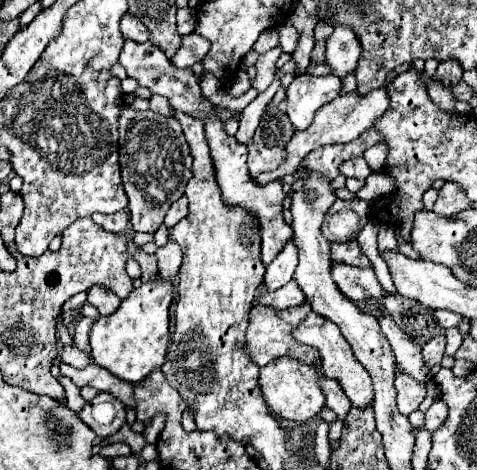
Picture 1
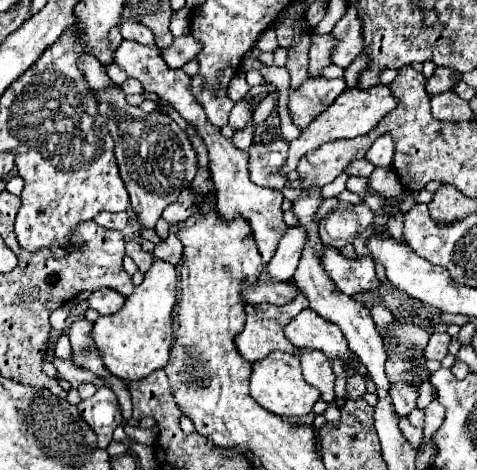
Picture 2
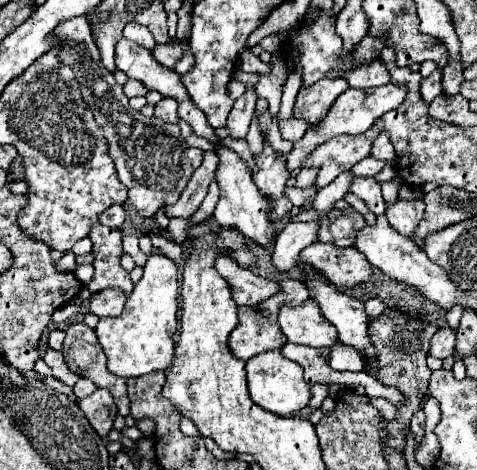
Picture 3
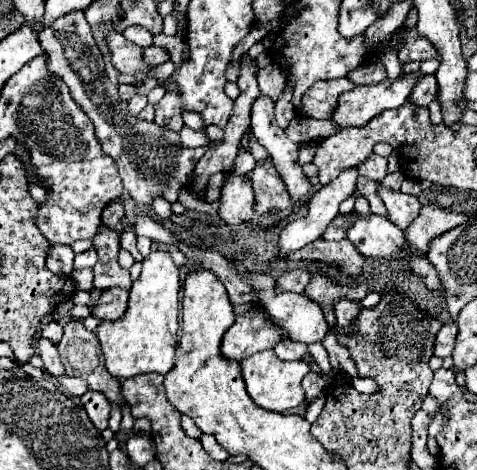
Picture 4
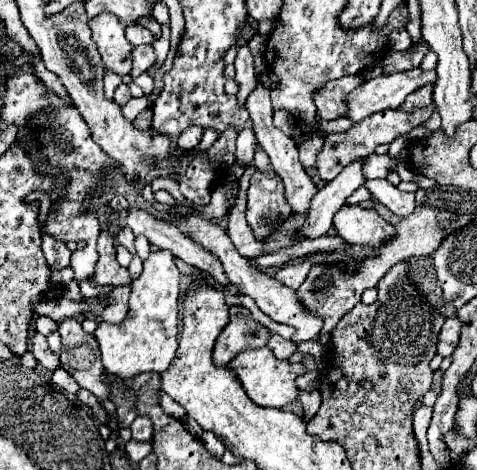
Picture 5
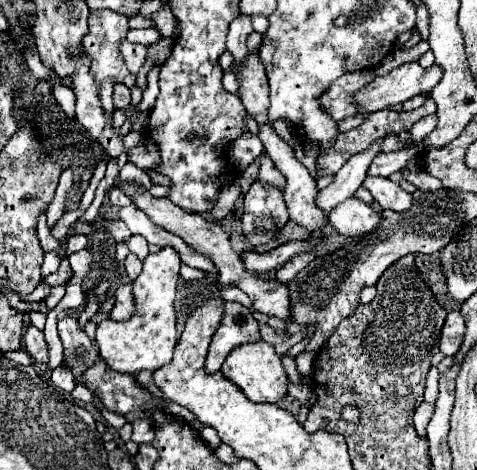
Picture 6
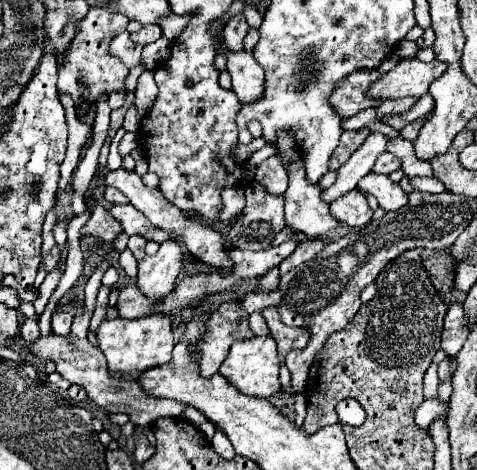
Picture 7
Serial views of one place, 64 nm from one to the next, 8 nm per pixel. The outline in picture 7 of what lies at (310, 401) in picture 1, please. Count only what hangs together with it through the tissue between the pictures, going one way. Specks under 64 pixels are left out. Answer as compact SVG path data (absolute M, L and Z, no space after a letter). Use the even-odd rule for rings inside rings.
M254 336L250 340L234 342L226 360L220 366L220 374L230 380L242 394L254 398L272 398L282 390L278 374L280 374L280 360L276 354L276 342L270 336Z

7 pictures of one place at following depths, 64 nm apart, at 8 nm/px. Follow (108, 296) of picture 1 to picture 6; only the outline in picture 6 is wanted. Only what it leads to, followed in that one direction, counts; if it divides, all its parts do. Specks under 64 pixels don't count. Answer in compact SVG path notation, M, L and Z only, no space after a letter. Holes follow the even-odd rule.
M122 284L118 286L116 294L114 294L114 308L110 310L110 318L120 322L120 320L128 320L134 312L134 298L132 298L132 286L130 284Z

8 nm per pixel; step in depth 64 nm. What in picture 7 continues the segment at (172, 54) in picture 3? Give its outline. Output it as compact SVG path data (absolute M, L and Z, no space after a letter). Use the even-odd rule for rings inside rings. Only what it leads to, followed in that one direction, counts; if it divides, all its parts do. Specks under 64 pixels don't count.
M122 32L118 34L112 44L110 44L110 52L114 56L118 56L128 68L134 68L140 64L140 52L142 52L142 46L134 44L128 36L128 32Z

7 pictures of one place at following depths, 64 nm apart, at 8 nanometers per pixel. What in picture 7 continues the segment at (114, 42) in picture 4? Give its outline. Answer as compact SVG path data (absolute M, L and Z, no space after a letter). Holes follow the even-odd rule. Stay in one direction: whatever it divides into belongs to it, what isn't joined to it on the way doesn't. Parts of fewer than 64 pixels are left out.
M100 6L90 8L86 18L80 22L76 40L72 40L70 44L68 58L64 66L58 68L58 90L68 92L74 98L76 106L82 104L84 90L90 92L90 100L96 100L102 92L124 90L124 78L128 76L128 68L122 64L120 58L108 52L108 46L110 46L110 40L114 40L114 36L126 30L126 24L128 24L128 18L124 14L112 12L110 8L100 8Z

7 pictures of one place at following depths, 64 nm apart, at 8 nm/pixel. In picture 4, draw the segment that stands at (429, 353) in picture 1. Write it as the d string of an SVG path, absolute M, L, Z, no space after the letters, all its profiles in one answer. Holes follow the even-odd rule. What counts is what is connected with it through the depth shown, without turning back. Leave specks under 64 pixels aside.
M444 324L440 328L440 332L436 334L436 342L434 342L434 356L446 358L452 356L454 350L454 342L456 342L456 334L458 334L458 326L456 324Z

